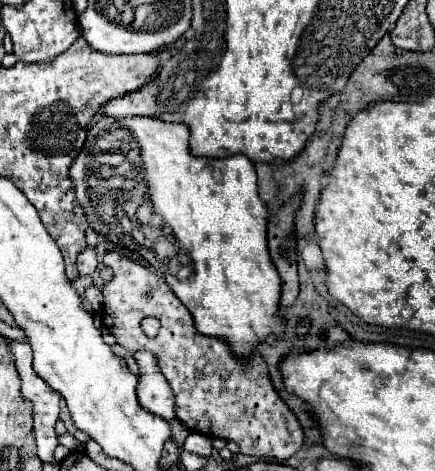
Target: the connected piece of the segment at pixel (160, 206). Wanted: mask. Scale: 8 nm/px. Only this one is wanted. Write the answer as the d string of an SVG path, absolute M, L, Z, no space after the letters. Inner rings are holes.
M101 117L87 131L85 145L69 167L69 177L73 181L77 203L83 211L91 211L89 227L105 241L145 259L159 271L159 275L163 273L165 283L191 311L199 333L227 339L235 355L247 357L267 335L285 331L285 323L279 317L281 283L267 251L267 207L257 195L255 167L247 157L241 153L227 159L191 155L189 127L183 123L163 123L161 119L151 117ZM103 157L129 157L129 187L139 171L141 189L129 189L129 209L109 209L109 201L119 201L121 195L117 195L117 189L111 191L97 175ZM111 217L129 217L129 223L109 223Z

